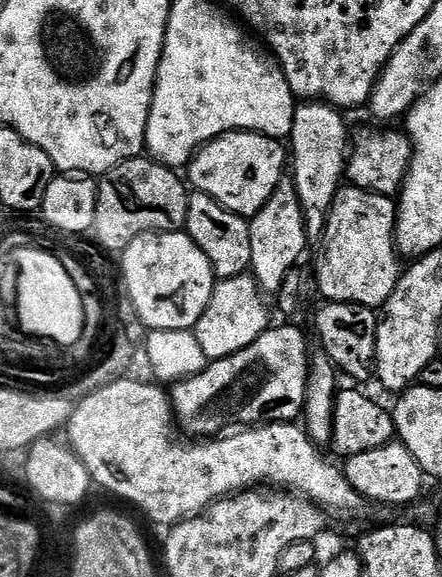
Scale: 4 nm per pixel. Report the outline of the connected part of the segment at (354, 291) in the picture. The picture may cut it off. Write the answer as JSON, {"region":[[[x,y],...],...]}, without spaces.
{"region":[[[358,185],[341,188],[328,213],[331,247],[326,251],[326,264],[318,271],[319,281],[330,286],[329,302],[348,303],[362,309],[382,309],[390,302],[391,295],[400,286],[400,255],[395,248],[395,218],[396,203],[391,196],[380,195],[377,191],[363,189]]]}

